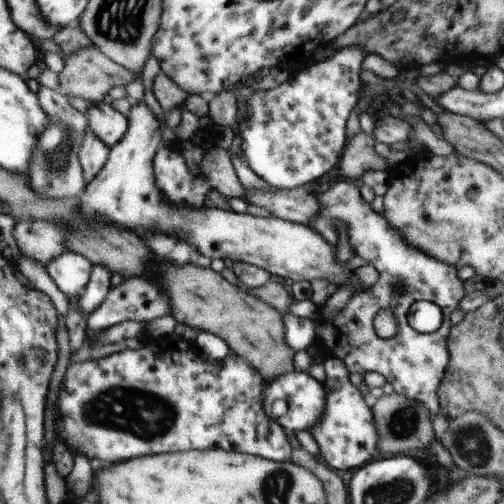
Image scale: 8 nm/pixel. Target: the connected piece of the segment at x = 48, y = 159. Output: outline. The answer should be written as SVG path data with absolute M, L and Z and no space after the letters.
M39 87L37 98L45 114L49 114L50 123L46 130L38 136L34 155L28 158L28 176L30 185L40 196L47 198L71 198L79 195L84 189L85 182L78 161L78 150L84 133L88 130L86 116L79 112L73 103L60 91L47 87Z

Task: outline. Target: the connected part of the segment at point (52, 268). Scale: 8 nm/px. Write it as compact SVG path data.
M67 249L44 268L55 286L69 300L71 297L77 298L85 289L90 278L91 263L86 257Z

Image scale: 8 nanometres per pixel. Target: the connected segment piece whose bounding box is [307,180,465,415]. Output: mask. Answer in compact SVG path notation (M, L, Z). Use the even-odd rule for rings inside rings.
M351 180L337 182L325 192L317 194L316 197L321 204L321 215L318 216L318 219L309 221L307 226L315 229L334 247L338 239L336 221L339 221L345 227L354 256L357 255L363 258L367 264L371 264L378 272L378 277L375 284L373 283L369 288L359 293L353 293L348 304L341 310L337 318L326 320L319 315L318 319L314 321L316 324L315 344L321 348L323 356L340 358L343 364L346 365L349 373L359 373L361 375L367 371L378 372L385 378L386 382L392 385L393 392L422 402L426 409L432 415L435 415L441 411L437 404L436 392L438 384L441 382L447 366L449 366L447 347L445 345L449 327L451 326L449 314L455 310L455 307L463 299L463 294L465 294L463 292L463 284L455 276L455 267L436 261L422 250L414 249L407 245L401 233L393 228L383 216L373 212L361 198L358 183L354 183ZM415 301L431 301L439 307L442 314L442 323L437 330L434 330L432 333L420 333L409 326L407 322L408 308ZM383 309L390 310L396 322L395 334L388 339L382 339L380 336L377 336L372 323L375 315Z

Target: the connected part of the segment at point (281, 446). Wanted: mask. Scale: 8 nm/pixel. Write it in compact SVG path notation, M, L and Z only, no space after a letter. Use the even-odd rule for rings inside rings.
M165 336L157 340L147 340L136 349L126 348L100 359L68 363L61 390L53 400L57 400L53 408L59 412L57 434L63 442L69 438L73 446L87 446L89 442L89 448L71 448L71 452L85 452L85 458L95 458L103 462L119 462L133 456L191 448L223 448L233 452L247 452L275 462L289 461L293 449L287 441L287 430L278 421L268 417L262 408L263 386L264 382L253 366L232 352L217 363L207 362L199 356L194 345L189 346L187 341L181 342L181 338ZM149 432L155 432L159 442L137 440L137 436L149 436Z

